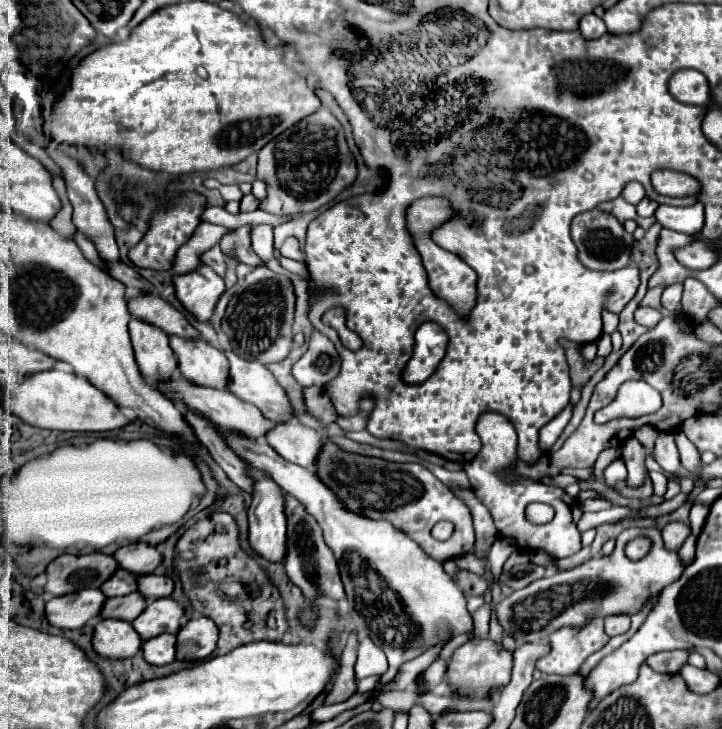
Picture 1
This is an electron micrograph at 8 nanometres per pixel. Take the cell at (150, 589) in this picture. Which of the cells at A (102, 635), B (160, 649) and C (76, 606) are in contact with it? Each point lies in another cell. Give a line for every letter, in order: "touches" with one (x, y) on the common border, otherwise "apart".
A: apart
B: apart
C: apart

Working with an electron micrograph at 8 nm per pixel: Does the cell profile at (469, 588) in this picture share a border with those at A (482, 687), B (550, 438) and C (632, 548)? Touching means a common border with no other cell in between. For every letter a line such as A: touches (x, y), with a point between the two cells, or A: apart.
A: apart
B: apart
C: apart

